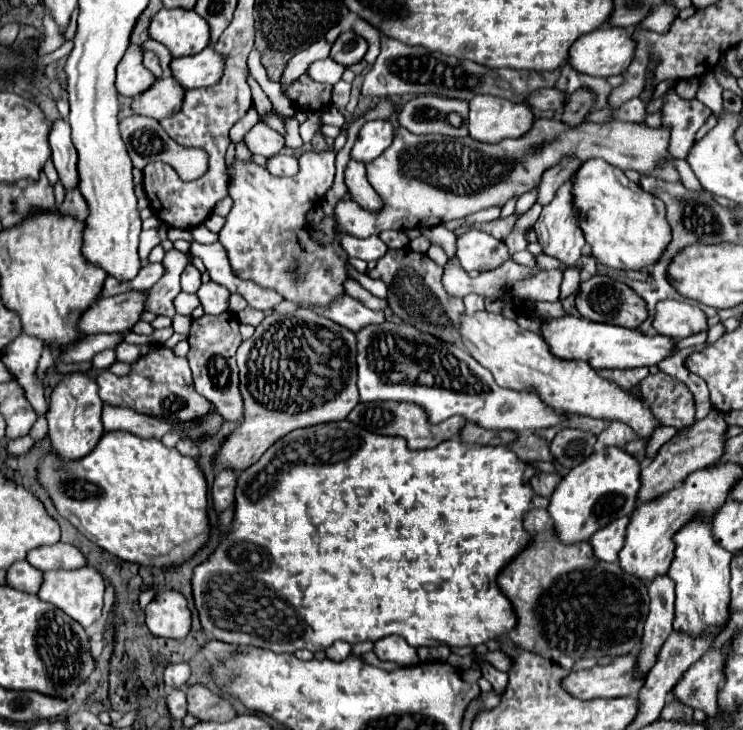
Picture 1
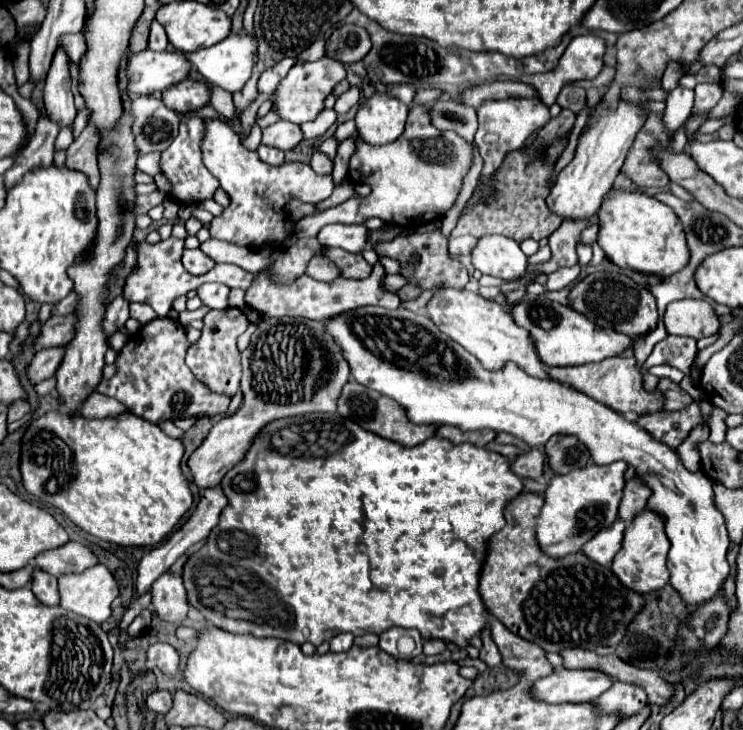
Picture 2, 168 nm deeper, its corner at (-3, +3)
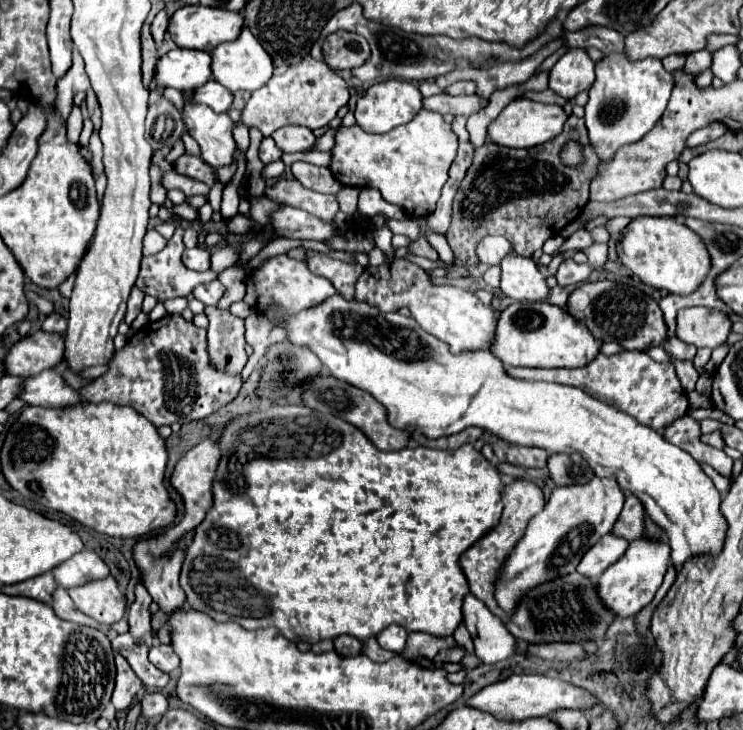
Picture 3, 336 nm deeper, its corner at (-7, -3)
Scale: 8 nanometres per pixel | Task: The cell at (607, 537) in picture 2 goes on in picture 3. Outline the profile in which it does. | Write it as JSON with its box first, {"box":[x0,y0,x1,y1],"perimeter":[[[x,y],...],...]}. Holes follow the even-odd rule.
{"box":[577,533,629,579],"perimeter":[[[611,533],[601,537],[601,541],[597,541],[581,559],[581,563],[577,565],[577,573],[581,573],[587,579],[597,579],[607,567],[611,567],[613,563],[617,563],[623,553],[627,551],[629,541],[613,537]]]}

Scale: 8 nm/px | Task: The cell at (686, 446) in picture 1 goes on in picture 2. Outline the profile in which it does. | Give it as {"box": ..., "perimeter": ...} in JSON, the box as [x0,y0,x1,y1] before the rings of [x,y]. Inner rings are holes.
{"box":[619,477,651,521],"perimeter":[[[637,477],[629,479],[625,485],[625,495],[619,507],[619,517],[625,521],[631,521],[637,513],[641,513],[647,505],[647,499],[651,497],[651,489],[645,487],[645,483]]]}

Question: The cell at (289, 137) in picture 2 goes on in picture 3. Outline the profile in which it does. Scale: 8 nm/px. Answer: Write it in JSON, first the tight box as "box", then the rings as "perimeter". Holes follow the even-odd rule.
{"box":[273,127,315,153],"perimeter":[[[281,127],[273,135],[275,143],[281,147],[285,153],[297,153],[297,151],[307,151],[315,143],[315,135],[311,129],[305,127]]]}

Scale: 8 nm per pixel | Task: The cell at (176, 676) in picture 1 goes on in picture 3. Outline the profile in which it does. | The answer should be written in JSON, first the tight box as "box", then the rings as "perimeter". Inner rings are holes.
{"box":[149,645,179,673],"perimeter":[[[153,645],[149,649],[149,661],[163,673],[171,673],[179,667],[179,657],[173,653],[171,645]]]}

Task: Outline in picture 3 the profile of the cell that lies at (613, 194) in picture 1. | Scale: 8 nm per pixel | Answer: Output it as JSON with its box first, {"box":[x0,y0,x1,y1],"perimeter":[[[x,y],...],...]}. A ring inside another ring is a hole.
{"box":[617,217,711,295],"perimeter":[[[637,217],[623,231],[617,255],[621,263],[645,285],[675,295],[691,295],[711,269],[711,257],[697,233],[673,217]]]}

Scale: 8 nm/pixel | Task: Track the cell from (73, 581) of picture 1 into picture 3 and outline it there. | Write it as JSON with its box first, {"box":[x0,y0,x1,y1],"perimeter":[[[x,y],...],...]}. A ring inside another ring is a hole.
{"box":[69,575,127,625],"perimeter":[[[111,575],[101,581],[91,581],[87,585],[69,589],[69,597],[81,613],[105,625],[121,621],[127,609],[127,599],[117,589],[117,581]]]}

